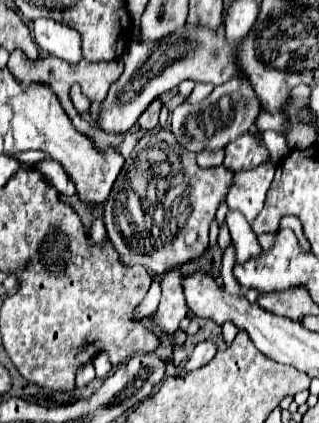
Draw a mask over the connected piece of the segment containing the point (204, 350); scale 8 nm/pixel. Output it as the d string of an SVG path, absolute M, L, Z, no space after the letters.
M201 342L195 346L195 350L191 352L189 360L187 360L187 370L197 370L203 368L205 364L209 364L215 356L215 344L213 342Z

